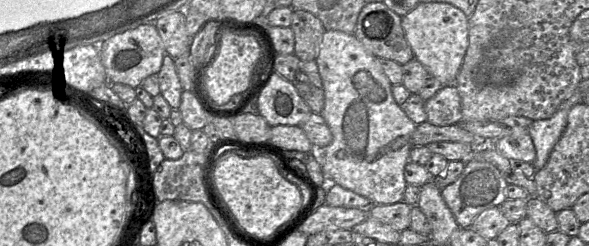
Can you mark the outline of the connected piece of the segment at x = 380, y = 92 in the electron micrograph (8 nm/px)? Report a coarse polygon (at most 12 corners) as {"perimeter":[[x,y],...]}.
{"perimeter":[[326,30],[328,183],[403,201],[417,125],[379,58]]}

